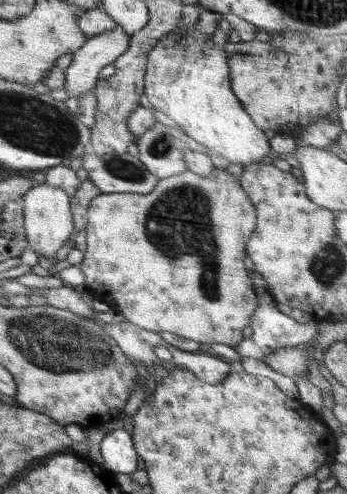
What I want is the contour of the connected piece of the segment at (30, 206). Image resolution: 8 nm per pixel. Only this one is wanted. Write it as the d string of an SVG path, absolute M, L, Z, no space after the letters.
M35 184L23 197L24 229L29 247L35 250L39 257L56 257L57 251L65 245L69 235L74 231L70 197L62 188L48 184Z

